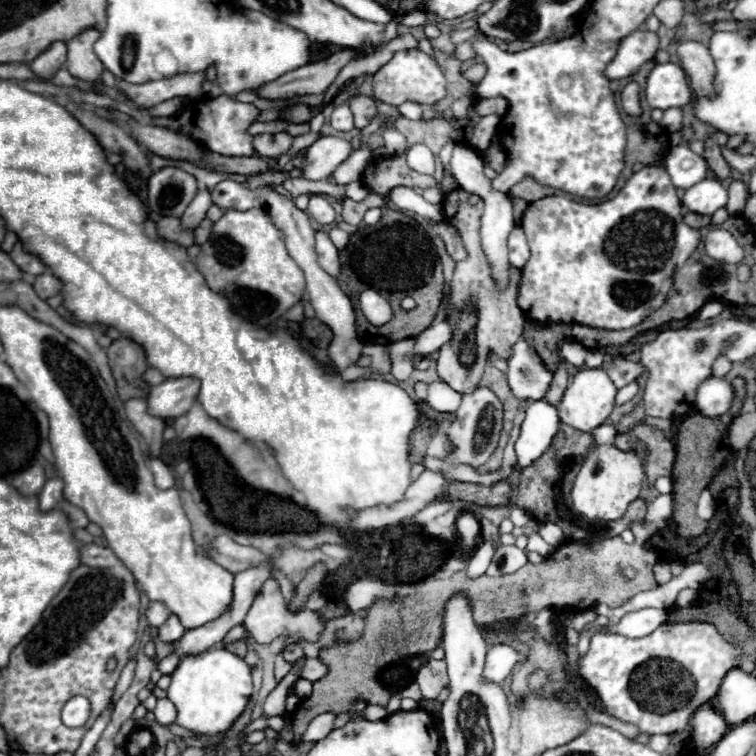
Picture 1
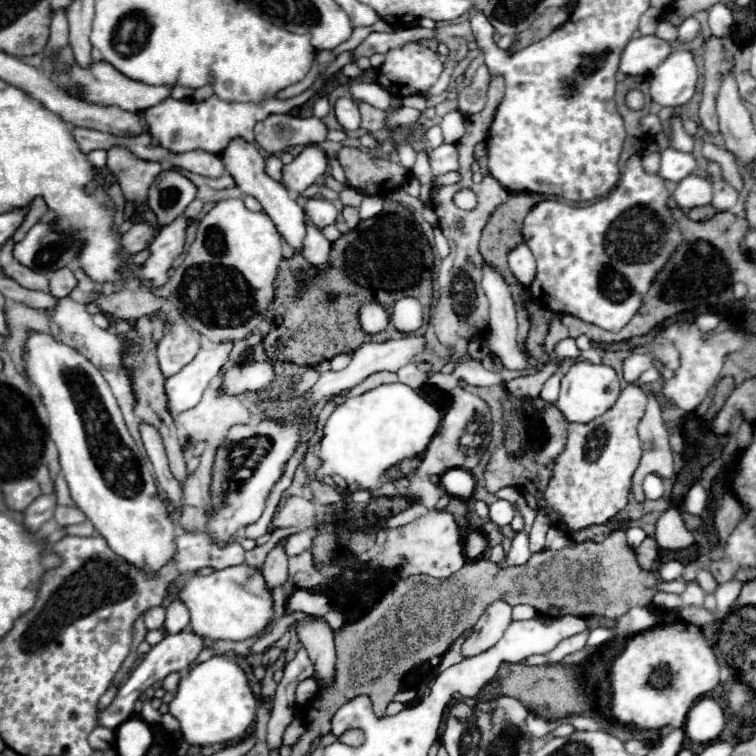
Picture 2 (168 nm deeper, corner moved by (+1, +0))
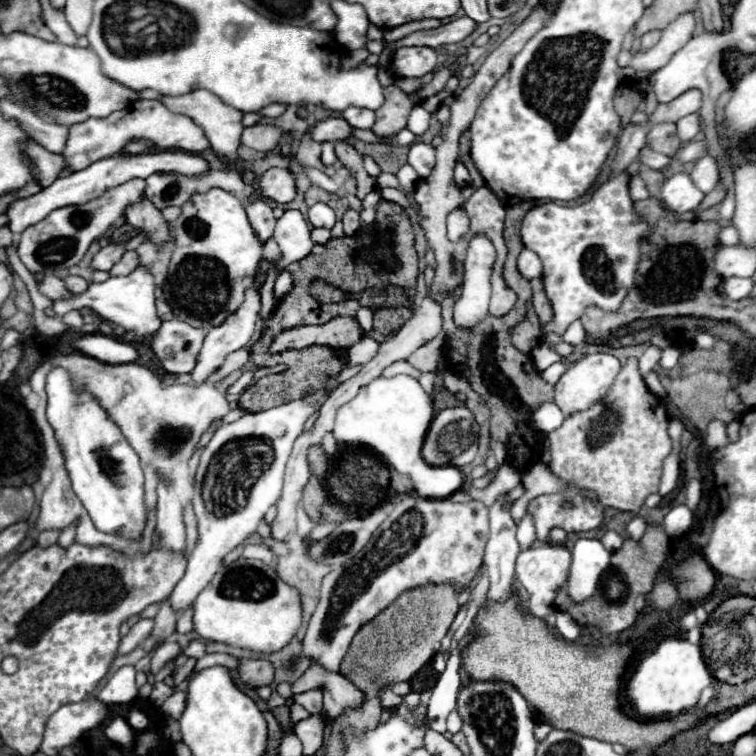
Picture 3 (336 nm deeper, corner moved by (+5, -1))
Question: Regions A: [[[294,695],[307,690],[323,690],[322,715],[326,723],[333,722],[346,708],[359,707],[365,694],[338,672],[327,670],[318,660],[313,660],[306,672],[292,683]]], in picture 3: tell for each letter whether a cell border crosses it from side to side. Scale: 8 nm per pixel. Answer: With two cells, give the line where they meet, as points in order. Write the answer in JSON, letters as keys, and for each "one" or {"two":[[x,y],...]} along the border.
{"A":"one"}

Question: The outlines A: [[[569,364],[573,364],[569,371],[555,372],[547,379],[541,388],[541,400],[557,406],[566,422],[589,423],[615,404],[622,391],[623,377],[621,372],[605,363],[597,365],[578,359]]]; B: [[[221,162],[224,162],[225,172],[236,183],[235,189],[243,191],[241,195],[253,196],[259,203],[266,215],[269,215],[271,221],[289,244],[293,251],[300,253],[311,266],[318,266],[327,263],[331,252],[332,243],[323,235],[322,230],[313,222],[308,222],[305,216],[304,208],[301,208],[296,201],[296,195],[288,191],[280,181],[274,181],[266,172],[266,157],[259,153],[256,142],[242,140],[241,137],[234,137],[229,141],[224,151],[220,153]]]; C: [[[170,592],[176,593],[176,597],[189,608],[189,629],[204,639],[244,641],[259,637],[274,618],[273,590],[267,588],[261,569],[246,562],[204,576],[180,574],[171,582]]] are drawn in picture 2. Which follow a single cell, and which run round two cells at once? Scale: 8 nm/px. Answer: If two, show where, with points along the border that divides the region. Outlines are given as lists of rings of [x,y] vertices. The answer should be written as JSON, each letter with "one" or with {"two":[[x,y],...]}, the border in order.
{"A":{"two":[[563,372],[559,388],[554,404]]},"B":{"two":[[307,221],[305,223],[305,233],[300,246],[300,252]]},"C":"one"}

